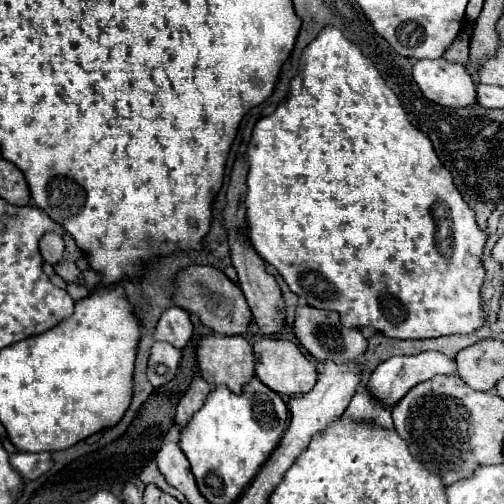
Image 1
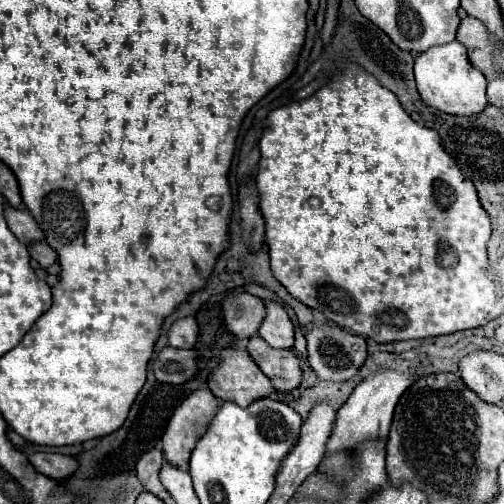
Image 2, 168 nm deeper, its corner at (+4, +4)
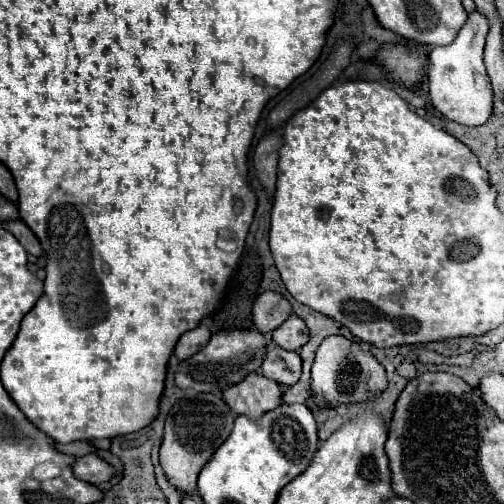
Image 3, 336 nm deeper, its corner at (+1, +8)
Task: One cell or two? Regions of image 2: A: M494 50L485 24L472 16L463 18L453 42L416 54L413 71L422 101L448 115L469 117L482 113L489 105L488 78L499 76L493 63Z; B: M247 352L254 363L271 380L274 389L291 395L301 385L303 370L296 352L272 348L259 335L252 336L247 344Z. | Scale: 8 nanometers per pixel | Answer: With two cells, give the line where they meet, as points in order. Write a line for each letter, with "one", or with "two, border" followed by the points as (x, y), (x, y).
A: two, border (455, 39), (466, 49), (467, 58), (487, 78)
B: one

